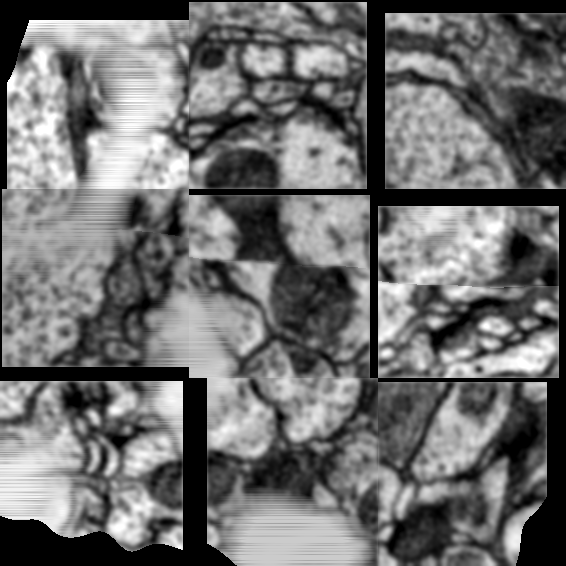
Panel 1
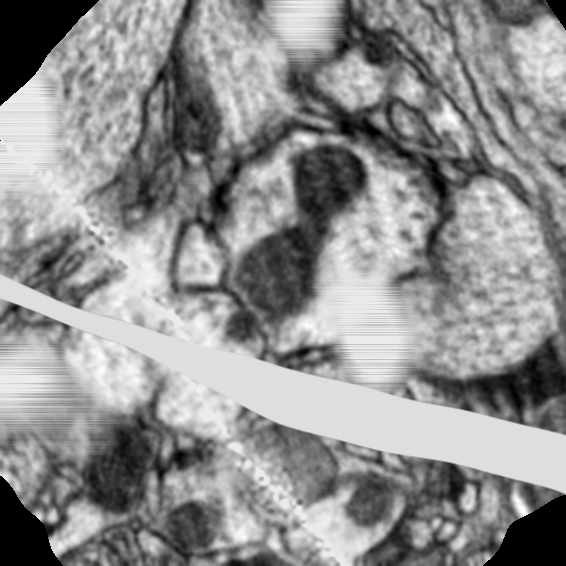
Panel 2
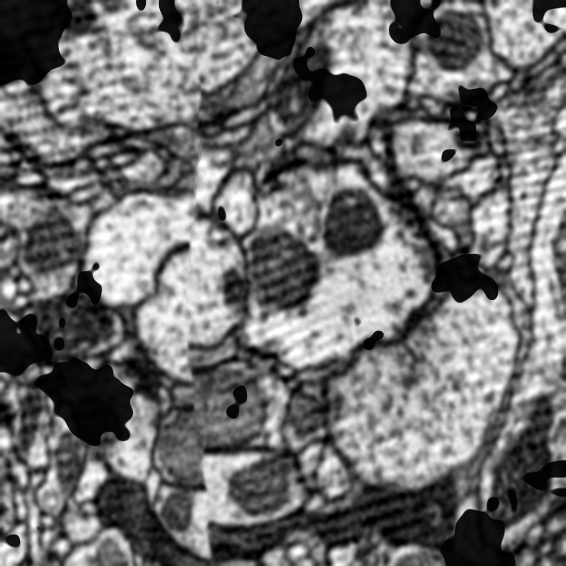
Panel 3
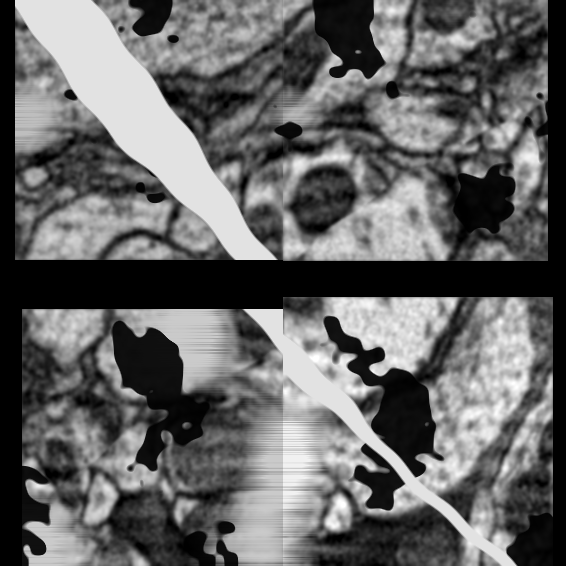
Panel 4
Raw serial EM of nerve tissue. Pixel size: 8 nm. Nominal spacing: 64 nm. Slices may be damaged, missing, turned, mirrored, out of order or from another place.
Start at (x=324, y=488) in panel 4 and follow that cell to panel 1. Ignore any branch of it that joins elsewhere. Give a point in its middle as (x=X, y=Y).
(x=488, y=343)

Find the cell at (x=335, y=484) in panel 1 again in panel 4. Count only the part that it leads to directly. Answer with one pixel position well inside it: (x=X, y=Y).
(x=78, y=454)

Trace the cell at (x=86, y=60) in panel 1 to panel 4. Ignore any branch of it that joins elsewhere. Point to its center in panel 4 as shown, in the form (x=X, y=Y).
(x=454, y=17)

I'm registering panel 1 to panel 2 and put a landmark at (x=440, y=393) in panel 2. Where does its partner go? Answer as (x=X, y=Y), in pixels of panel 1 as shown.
(x=515, y=320)

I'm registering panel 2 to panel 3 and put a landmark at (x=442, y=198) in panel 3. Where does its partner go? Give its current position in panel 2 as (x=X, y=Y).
(x=392, y=115)

